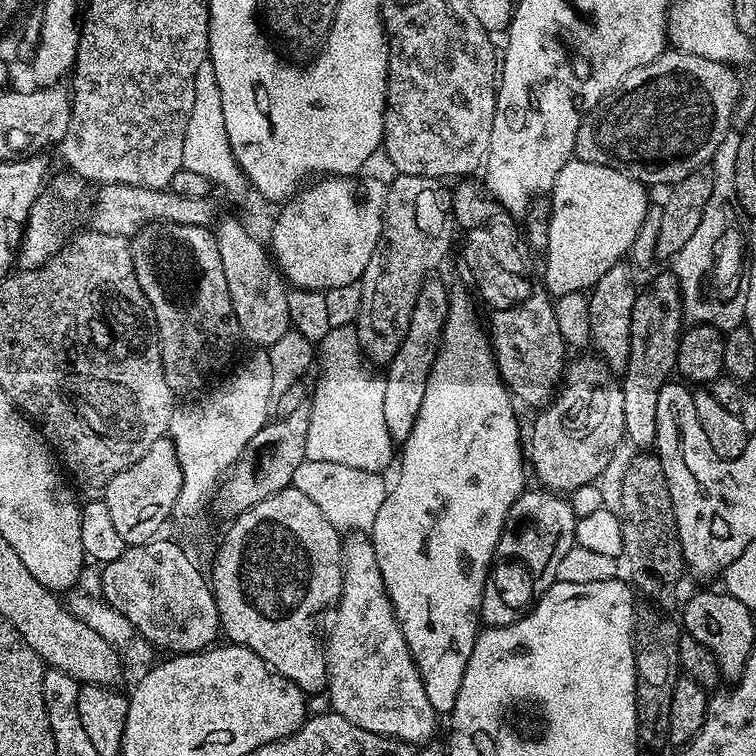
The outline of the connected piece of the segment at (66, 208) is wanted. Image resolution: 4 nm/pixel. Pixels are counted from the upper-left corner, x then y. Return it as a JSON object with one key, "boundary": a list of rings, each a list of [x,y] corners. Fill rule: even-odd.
{"boundary":[[[64,170],[61,176],[54,176],[45,183],[40,196],[36,199],[34,206],[30,210],[27,224],[23,225],[22,239],[18,249],[18,264],[21,269],[37,268],[45,264],[52,256],[59,254],[61,248],[69,242],[70,234],[68,234],[68,231],[71,230],[72,224],[79,222],[79,211],[88,200],[89,185],[81,176],[77,176],[68,170]]]}

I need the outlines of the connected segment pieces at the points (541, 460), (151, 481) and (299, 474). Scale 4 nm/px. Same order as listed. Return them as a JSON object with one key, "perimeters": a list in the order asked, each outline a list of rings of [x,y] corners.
{"perimeters":[[[[580,354],[576,361],[569,363],[556,389],[555,397],[535,413],[536,421],[532,424],[532,433],[526,436],[526,460],[530,472],[540,479],[539,487],[557,494],[567,494],[578,490],[578,486],[597,483],[600,475],[612,464],[616,456],[616,447],[625,439],[624,423],[626,410],[622,410],[621,381],[611,368],[595,354]]],[[[171,439],[154,442],[134,466],[114,474],[106,486],[102,499],[110,510],[114,526],[126,546],[145,544],[161,535],[160,527],[175,513],[178,494],[182,490],[182,466]]],[[[304,459],[294,470],[291,487],[302,491],[337,531],[368,532],[382,508],[382,502],[388,496],[389,485],[384,479],[386,478],[381,473],[351,468],[337,462]]]]}

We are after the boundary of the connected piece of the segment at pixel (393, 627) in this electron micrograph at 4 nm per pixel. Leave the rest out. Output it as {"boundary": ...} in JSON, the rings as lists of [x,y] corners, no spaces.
{"boundary":[[[352,534],[343,541],[344,577],[340,599],[334,605],[336,617],[332,620],[332,633],[326,636],[326,655],[328,657],[328,679],[326,695],[331,711],[342,714],[346,722],[362,726],[389,741],[401,740],[407,746],[423,746],[433,739],[436,732],[438,714],[426,698],[426,686],[416,669],[414,658],[402,638],[396,611],[384,589],[382,570],[378,570],[378,558],[374,554],[371,539],[364,534]]]}

